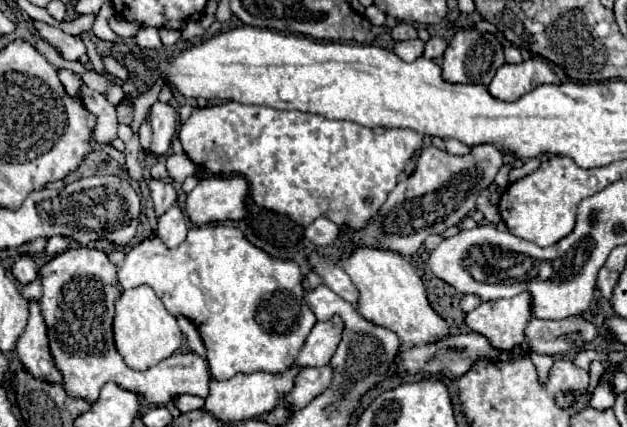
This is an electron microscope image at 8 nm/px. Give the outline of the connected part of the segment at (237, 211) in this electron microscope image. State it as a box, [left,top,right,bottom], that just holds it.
[186,176,248,224]

